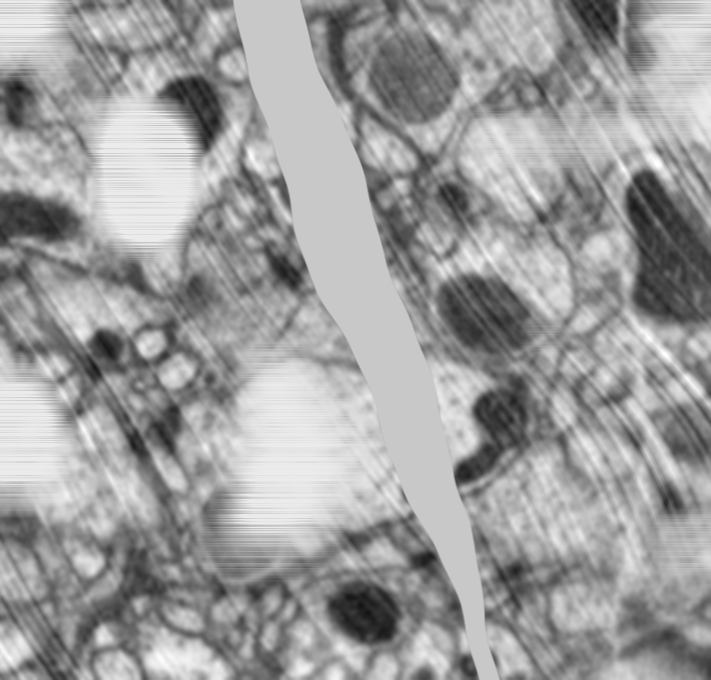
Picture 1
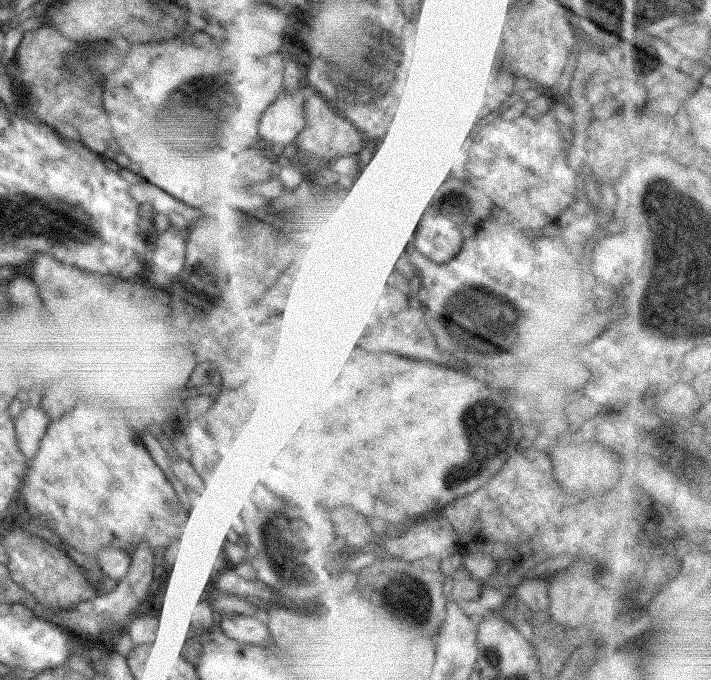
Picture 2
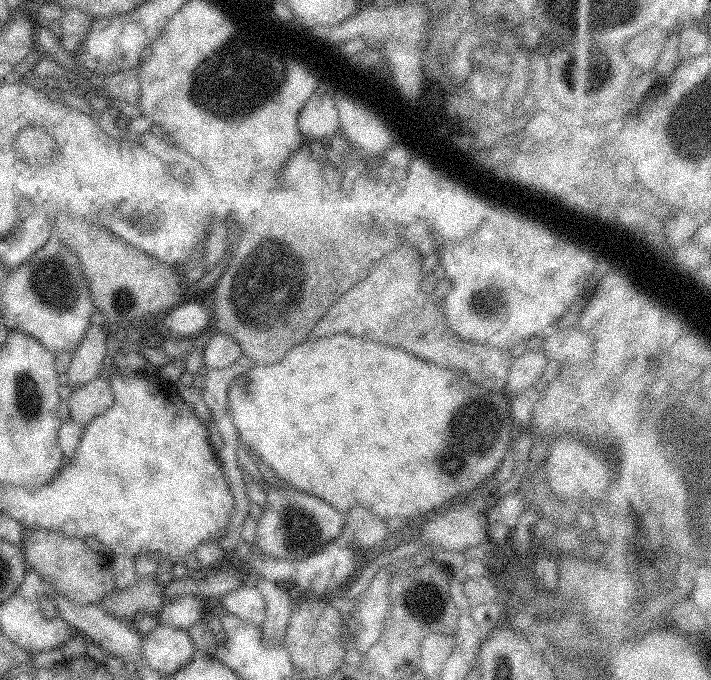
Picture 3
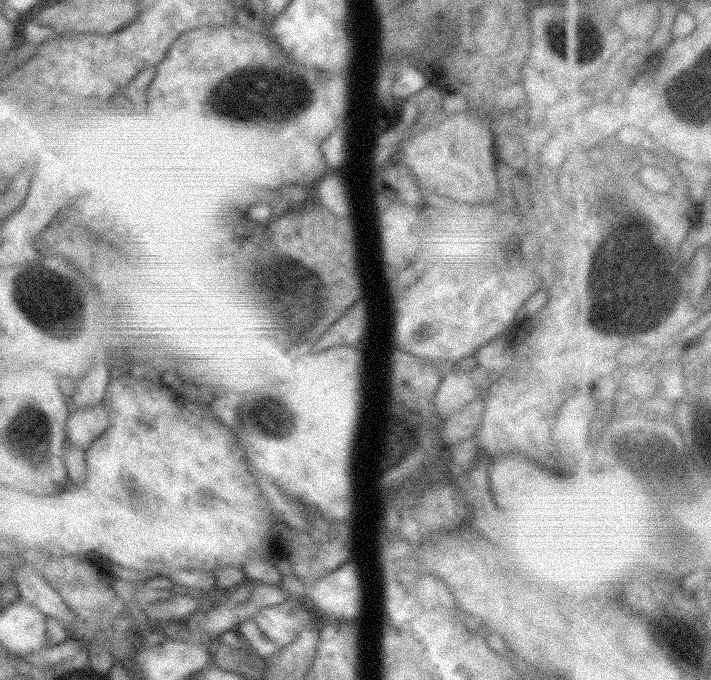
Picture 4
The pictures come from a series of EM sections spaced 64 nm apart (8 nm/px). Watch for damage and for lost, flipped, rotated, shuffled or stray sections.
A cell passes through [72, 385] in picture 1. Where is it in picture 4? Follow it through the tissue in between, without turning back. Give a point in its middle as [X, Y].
[85, 426]

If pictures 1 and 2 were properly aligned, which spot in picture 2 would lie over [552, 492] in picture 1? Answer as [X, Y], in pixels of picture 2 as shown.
[541, 497]

